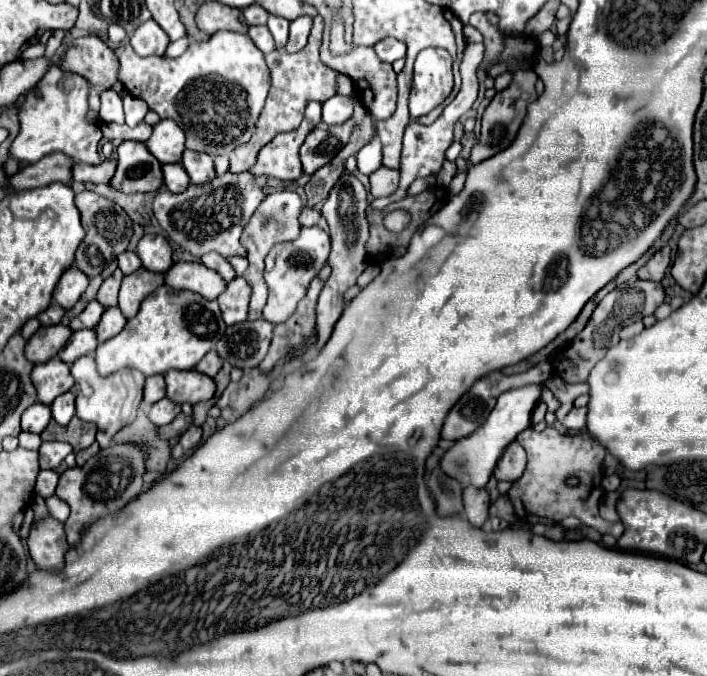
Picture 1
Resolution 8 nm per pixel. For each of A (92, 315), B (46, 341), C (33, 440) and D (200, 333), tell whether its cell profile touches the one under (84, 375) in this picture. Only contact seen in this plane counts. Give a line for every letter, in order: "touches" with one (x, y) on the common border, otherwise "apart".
A: apart
B: apart
C: apart
D: touches (116, 370)

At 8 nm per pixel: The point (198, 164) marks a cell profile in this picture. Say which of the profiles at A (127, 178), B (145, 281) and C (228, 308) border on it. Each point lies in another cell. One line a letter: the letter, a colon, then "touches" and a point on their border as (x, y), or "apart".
A: apart
B: apart
C: apart

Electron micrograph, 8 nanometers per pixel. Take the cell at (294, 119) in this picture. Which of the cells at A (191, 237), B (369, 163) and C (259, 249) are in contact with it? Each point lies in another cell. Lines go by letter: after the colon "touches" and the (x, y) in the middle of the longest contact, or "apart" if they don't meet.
A: touches (238, 173)
B: apart
C: apart

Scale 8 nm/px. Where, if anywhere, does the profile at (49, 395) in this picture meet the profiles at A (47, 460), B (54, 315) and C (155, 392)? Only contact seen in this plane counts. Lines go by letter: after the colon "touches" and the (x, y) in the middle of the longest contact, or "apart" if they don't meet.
A: apart
B: apart
C: apart

